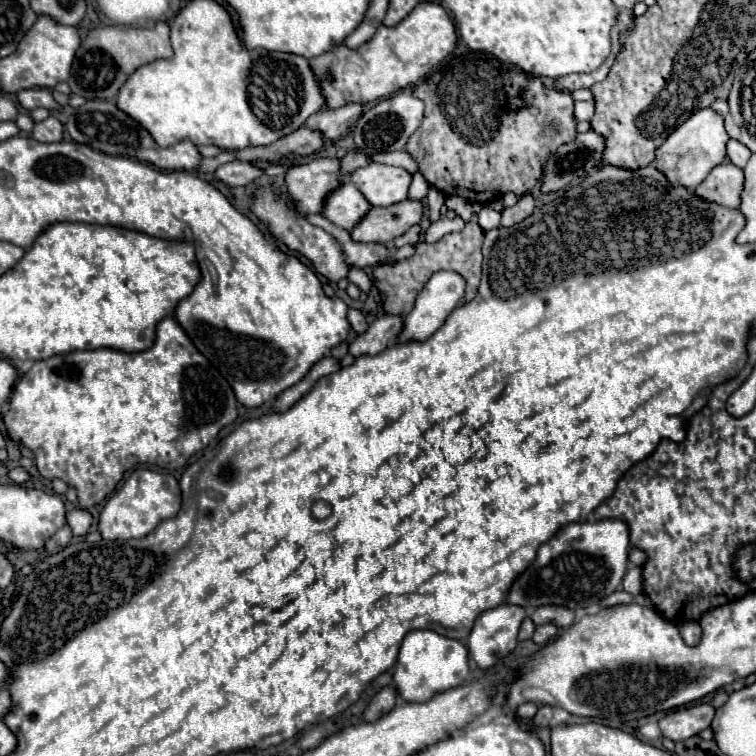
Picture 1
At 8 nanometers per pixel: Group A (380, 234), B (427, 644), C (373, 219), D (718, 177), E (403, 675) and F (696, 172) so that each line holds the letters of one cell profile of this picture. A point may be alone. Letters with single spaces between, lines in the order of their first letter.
A C
B E
D
F

